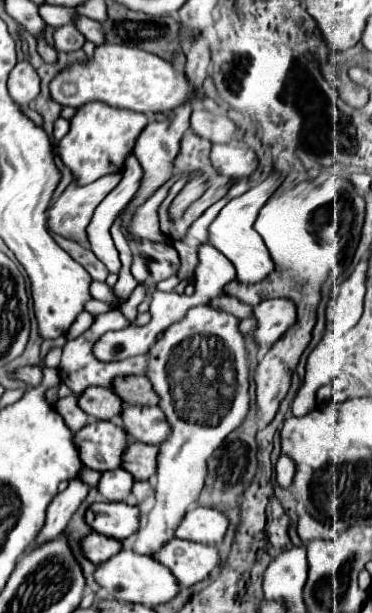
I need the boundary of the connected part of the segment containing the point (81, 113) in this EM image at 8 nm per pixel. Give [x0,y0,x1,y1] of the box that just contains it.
[56,103,150,185]

